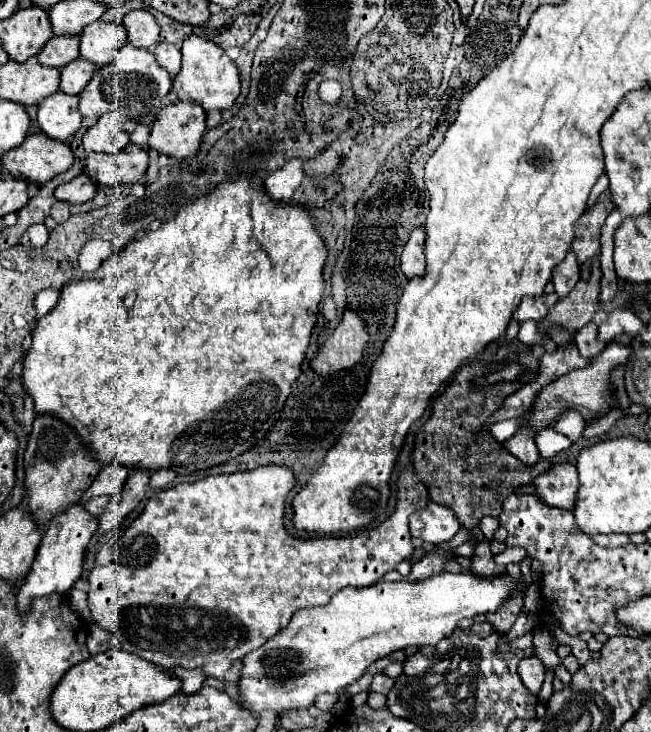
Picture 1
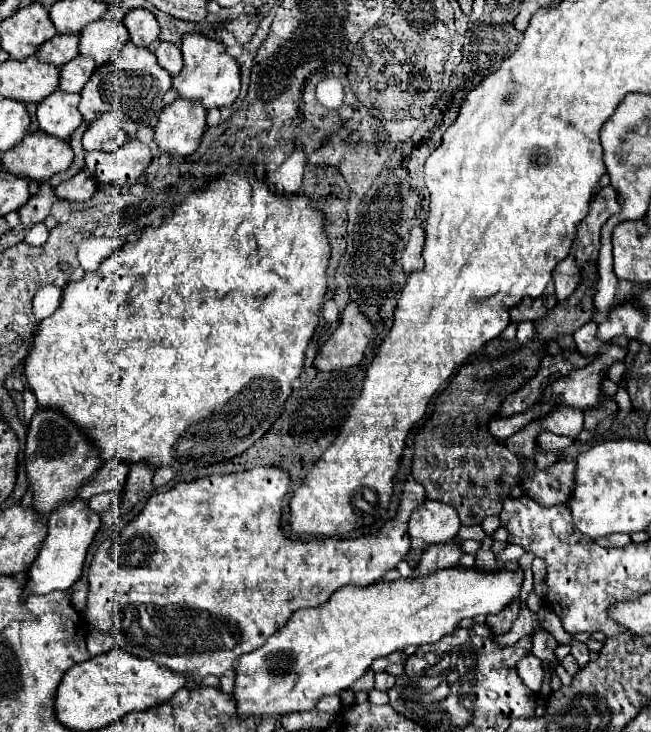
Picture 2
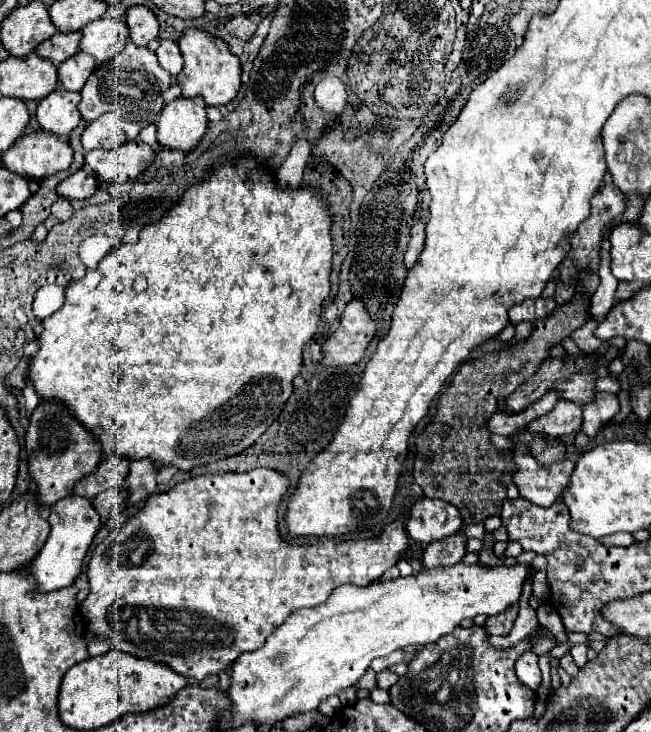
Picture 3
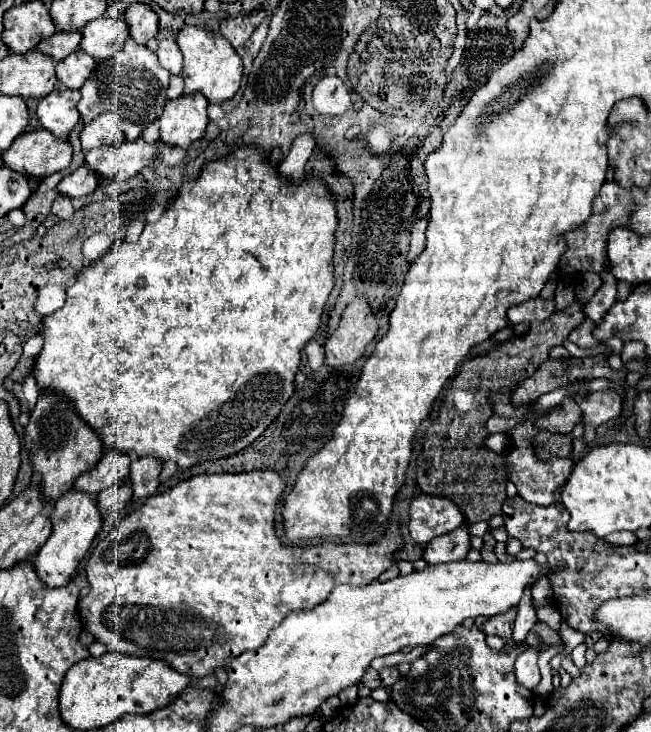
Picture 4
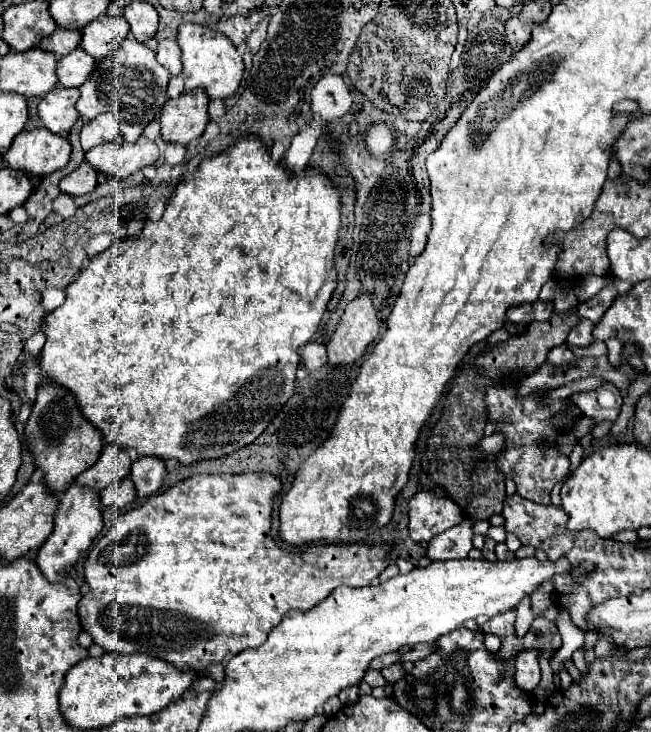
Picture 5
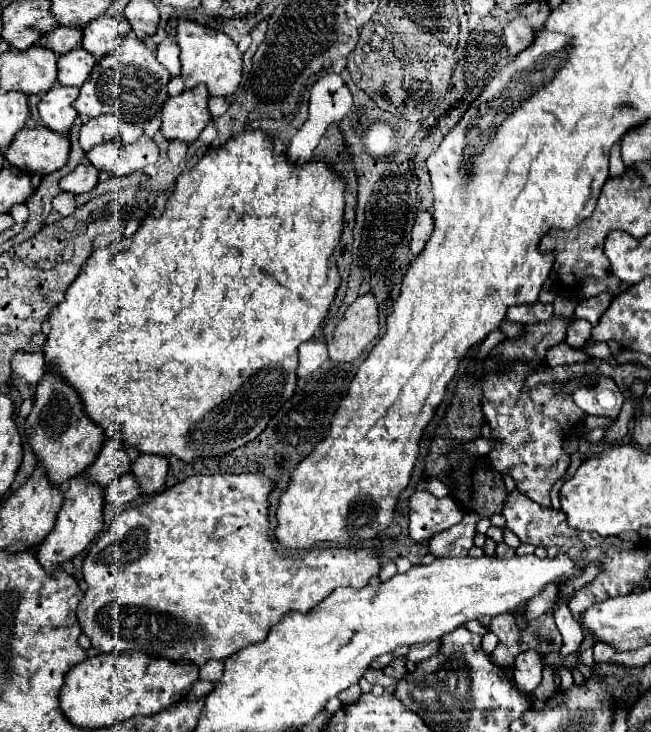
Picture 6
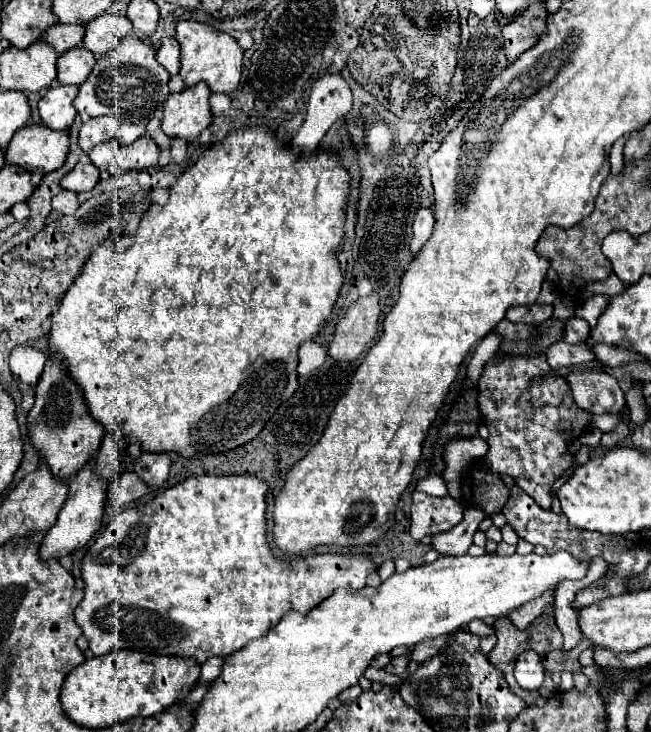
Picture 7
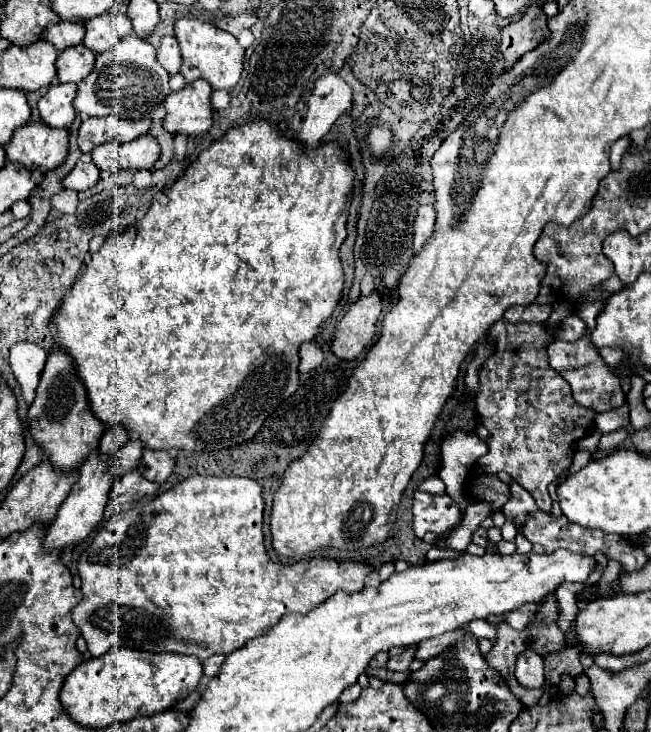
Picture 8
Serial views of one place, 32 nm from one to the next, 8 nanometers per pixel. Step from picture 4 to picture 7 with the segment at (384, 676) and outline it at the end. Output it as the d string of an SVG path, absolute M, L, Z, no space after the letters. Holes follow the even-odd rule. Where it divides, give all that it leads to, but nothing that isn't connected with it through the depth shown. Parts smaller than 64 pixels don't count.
M402 654L402 656L396 656L392 658L392 662L384 668L388 674L398 674L398 676L404 676L406 674L406 668L408 668L408 654Z

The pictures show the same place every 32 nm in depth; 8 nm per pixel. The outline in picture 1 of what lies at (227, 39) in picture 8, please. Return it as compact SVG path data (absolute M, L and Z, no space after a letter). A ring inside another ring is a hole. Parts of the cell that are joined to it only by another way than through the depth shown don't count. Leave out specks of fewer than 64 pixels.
M188 36L182 44L182 70L172 80L172 90L180 100L198 102L206 112L228 110L240 96L238 68L214 42L208 42L200 36Z

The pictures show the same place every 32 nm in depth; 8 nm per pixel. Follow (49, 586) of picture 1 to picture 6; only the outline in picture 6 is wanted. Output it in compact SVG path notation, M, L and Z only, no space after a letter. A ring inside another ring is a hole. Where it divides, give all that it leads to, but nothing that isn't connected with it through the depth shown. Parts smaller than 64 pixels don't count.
M76 476L72 478L62 508L56 516L54 530L44 538L44 542L38 546L38 562L48 574L54 574L58 566L62 566L66 560L74 560L86 546L94 540L94 536L102 530L102 488L94 486L92 482L84 482L84 478Z

